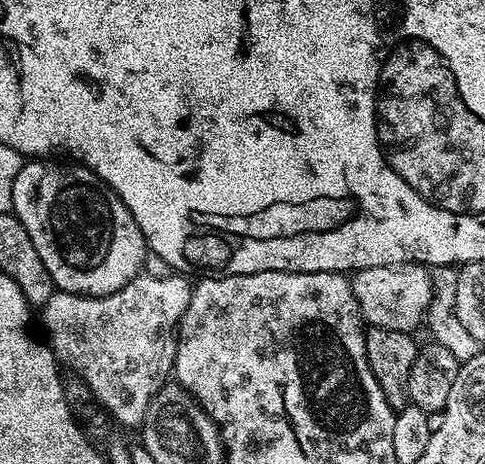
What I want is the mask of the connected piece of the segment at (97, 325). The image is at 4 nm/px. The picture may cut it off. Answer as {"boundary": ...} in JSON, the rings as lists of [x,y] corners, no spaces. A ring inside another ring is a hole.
{"boundary":[[[142,273],[123,285],[123,289],[110,295],[76,295],[70,291],[54,290],[50,299],[40,308],[41,323],[49,334],[47,342],[58,364],[65,369],[70,367],[85,382],[86,389],[105,406],[102,407],[104,414],[122,428],[140,428],[145,422],[145,414],[153,395],[174,370],[177,361],[175,332],[193,292],[190,280],[185,280],[181,275],[184,274],[151,277]]]}

